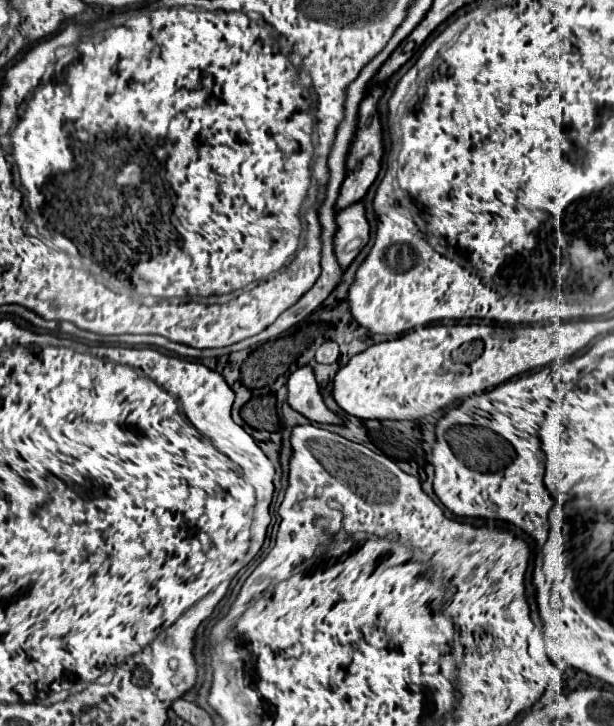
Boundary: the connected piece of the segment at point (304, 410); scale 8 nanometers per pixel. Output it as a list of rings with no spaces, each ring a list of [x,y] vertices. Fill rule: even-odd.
[[[309,366],[299,368],[295,374],[291,374],[289,378],[289,394],[287,394],[287,404],[299,412],[301,416],[305,416],[311,422],[317,424],[335,424],[335,426],[343,426],[343,420],[339,416],[335,416],[321,398],[319,386],[315,382],[313,370]]]

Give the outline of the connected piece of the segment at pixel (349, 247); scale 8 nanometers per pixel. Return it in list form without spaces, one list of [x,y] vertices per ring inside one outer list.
[[[357,202],[343,208],[337,216],[339,230],[335,234],[335,254],[341,266],[349,266],[369,242],[369,222],[365,218],[365,204]]]

